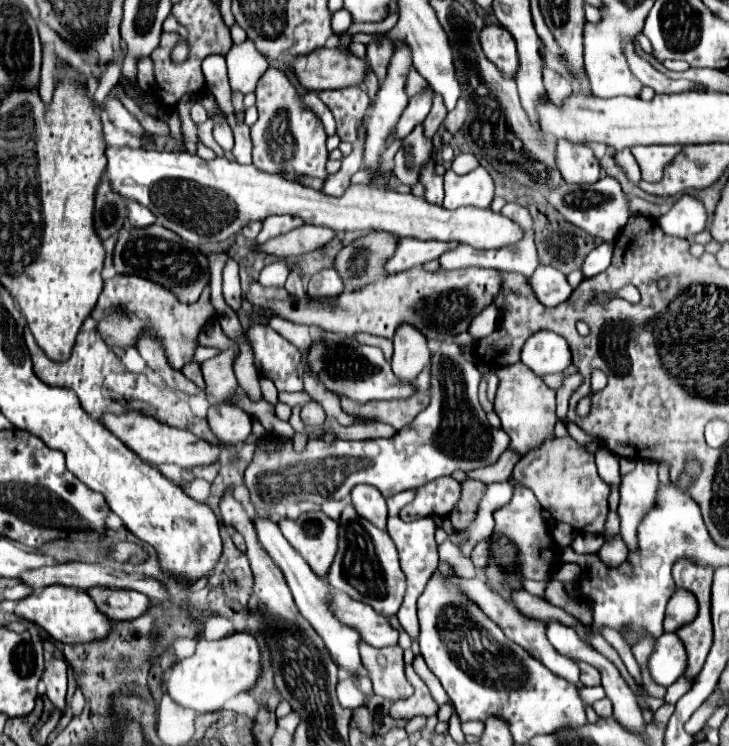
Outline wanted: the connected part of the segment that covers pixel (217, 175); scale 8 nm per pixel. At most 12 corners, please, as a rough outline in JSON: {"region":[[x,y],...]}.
{"region":[[106,145],[106,179],[190,243],[294,215],[340,231],[512,247],[502,213],[254,165]]}

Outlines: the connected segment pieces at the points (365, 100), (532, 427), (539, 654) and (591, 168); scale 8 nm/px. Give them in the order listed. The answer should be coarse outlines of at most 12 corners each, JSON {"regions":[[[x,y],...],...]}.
{"regions":[[[366,89],[322,91],[338,137],[356,143],[370,97]],[[524,363],[498,367],[494,411],[524,455],[552,437],[556,391]],[[482,577],[462,589],[504,635],[566,681],[578,683],[578,663],[546,641],[544,623],[524,619],[496,599]],[[558,139],[566,183],[594,183],[600,165],[586,145]]]}

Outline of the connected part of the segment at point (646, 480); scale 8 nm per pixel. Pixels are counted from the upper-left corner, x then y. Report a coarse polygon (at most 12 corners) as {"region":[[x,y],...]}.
{"region":[[640,459],[620,483],[620,535],[636,527],[658,492],[658,463]]}

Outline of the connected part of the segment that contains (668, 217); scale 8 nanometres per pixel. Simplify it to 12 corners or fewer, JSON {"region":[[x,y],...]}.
{"region":[[684,195],[658,225],[686,239],[704,229],[706,211]]}

